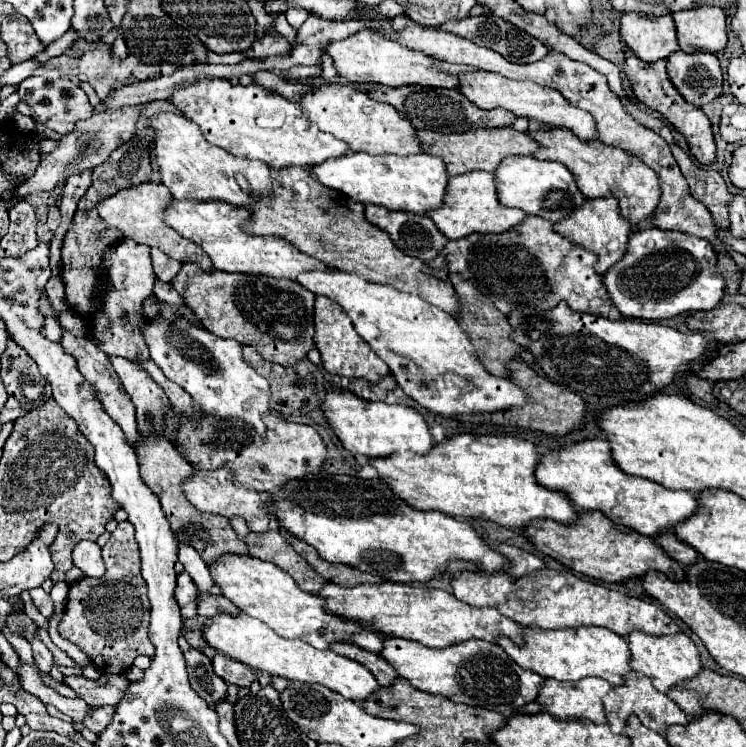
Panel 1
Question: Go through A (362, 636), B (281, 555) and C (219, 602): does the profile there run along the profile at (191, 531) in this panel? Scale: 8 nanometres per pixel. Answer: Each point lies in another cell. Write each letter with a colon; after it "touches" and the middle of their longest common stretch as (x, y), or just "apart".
A: touches (229, 553)
B: touches (237, 536)
C: apart

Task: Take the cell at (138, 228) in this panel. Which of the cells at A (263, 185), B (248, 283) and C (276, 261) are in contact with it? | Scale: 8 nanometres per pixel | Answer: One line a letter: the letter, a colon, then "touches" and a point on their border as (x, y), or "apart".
A: touches (167, 189)
B: touches (198, 266)
C: touches (184, 236)

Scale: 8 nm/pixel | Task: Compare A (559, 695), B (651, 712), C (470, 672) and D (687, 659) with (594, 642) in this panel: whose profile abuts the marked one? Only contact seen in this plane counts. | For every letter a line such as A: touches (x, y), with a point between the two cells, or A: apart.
A: touches (580, 679)
B: touches (623, 679)
C: touches (516, 662)
D: touches (630, 653)

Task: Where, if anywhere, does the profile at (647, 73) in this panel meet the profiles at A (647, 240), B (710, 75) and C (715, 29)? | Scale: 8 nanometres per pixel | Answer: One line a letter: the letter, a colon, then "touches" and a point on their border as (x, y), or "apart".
A: apart
B: touches (677, 90)
C: apart

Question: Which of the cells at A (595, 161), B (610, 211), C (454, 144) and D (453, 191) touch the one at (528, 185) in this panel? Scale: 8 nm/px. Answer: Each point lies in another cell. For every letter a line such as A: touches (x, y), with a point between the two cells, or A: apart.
A: touches (566, 168)
B: touches (570, 214)
C: touches (510, 155)
D: touches (503, 204)

